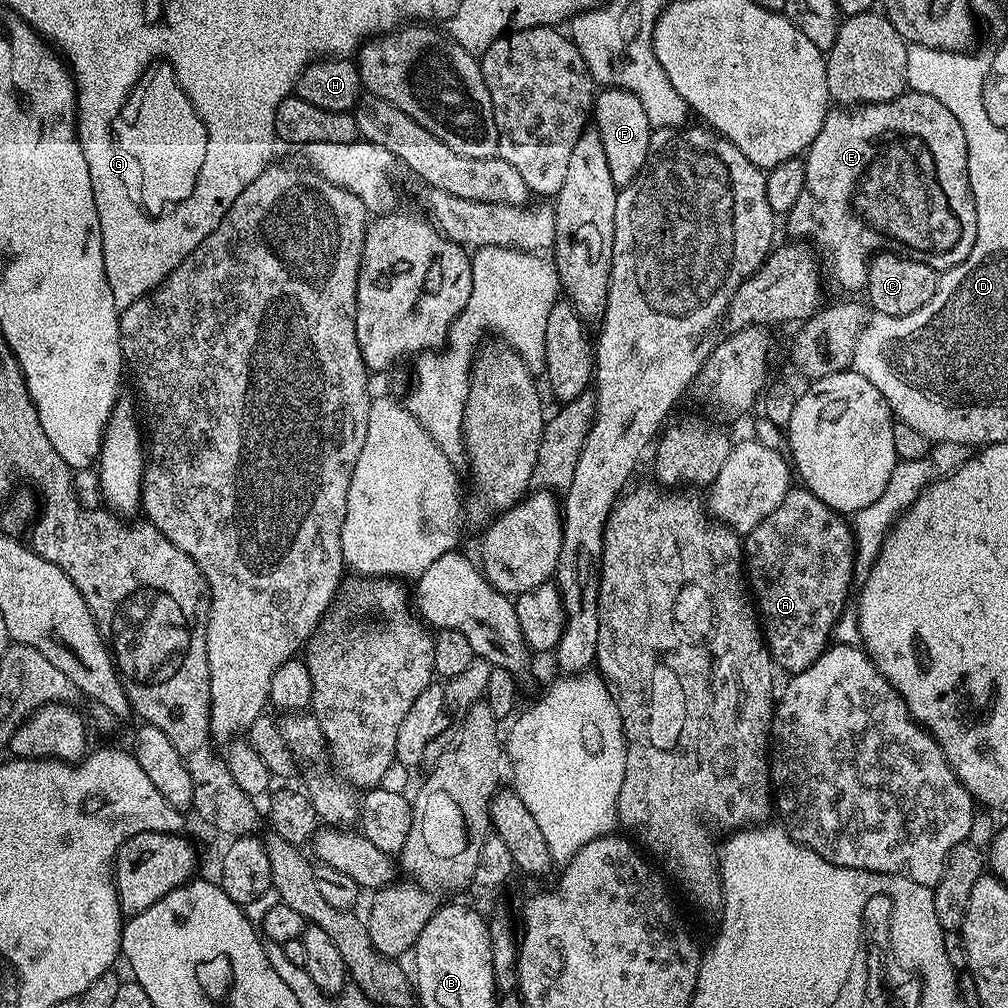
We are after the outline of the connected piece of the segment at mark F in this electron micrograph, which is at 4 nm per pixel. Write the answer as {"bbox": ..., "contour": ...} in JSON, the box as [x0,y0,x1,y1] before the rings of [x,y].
{"bbox":[594,87,654,189],"contour":[[[605,87],[594,96],[594,126],[602,138],[602,146],[606,149],[610,178],[614,178],[617,189],[624,188],[634,182],[650,150],[650,138],[654,129],[646,118],[646,110],[642,110],[642,102],[638,102],[634,94],[621,88]]]}

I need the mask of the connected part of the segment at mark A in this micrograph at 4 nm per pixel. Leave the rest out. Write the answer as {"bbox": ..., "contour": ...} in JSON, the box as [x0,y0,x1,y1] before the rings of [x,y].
{"bbox":[743,486,856,674],"contour":[[[796,486],[788,491],[783,502],[766,519],[743,537],[744,564],[747,565],[746,580],[750,585],[750,592],[754,597],[755,607],[758,609],[758,619],[762,625],[764,643],[768,646],[768,652],[772,656],[773,665],[777,669],[785,668],[788,674],[795,674],[806,670],[819,658],[825,648],[829,647],[830,641],[833,639],[836,631],[836,624],[846,611],[844,603],[848,600],[848,591],[852,588],[852,572],[854,573],[854,569],[856,568],[856,537],[853,525],[849,521],[847,524],[844,520],[847,519],[841,513],[835,512],[830,506],[826,506],[826,502],[822,502],[812,492],[808,491],[807,488]]]}

